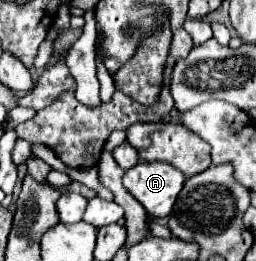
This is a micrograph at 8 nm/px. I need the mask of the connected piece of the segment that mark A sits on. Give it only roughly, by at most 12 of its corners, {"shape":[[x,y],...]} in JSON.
{"shape":[[139,161],[123,185],[153,217],[167,217],[185,183],[169,163]]}

